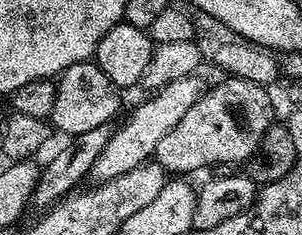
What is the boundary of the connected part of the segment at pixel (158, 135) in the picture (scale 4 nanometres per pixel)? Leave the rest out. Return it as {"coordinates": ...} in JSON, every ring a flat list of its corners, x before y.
{"coordinates":[[196,74,173,80,171,84,152,93,149,99,141,103,121,128,115,128,110,133,104,150,91,168,92,179,96,183,106,182,117,176,123,176,125,172,131,172,133,168,150,161,156,155,159,142,179,124,180,120,183,120,184,113,205,93,207,86,200,78,201,76]]}

